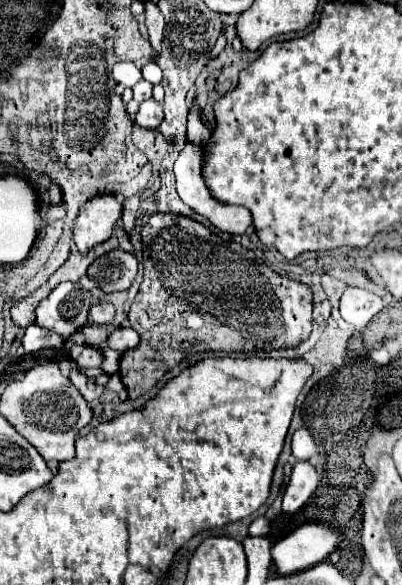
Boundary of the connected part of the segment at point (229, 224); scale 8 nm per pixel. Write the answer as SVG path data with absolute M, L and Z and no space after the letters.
M185 145L183 151L179 153L177 161L175 161L175 179L177 179L177 193L181 197L181 201L185 205L189 205L195 213L203 215L213 227L217 227L219 231L231 233L231 235L245 235L247 229L251 227L251 215L245 207L231 207L231 205L223 205L219 203L207 189L203 175L201 175L201 165L203 165L203 149L197 145Z

